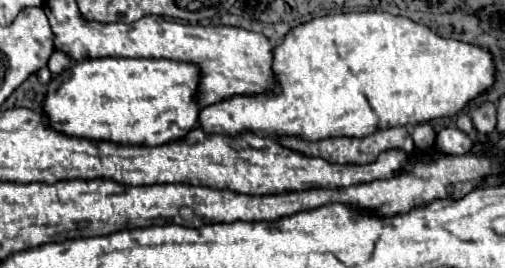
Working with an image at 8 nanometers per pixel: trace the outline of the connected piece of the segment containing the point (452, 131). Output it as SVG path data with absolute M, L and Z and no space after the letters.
M443 128L437 134L437 150L449 156L465 156L473 150L471 138L457 128Z

